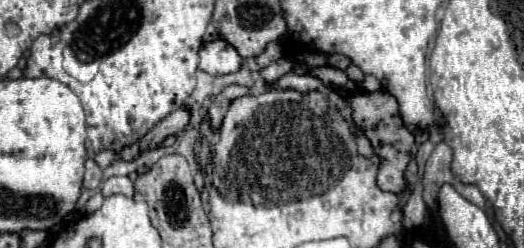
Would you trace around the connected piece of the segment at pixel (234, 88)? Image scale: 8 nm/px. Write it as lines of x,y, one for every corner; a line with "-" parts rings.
229,85
227,89
223,89
217,97
213,97
211,101
211,107
209,107
209,121
211,121
211,127
213,129
219,129
221,127
221,121
231,105
233,99
241,97
241,95
247,95
249,89
247,87
241,87
241,85

